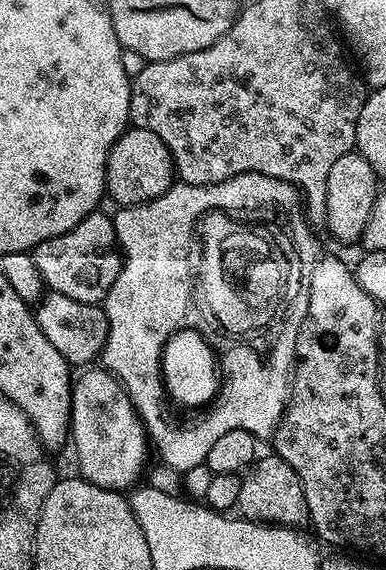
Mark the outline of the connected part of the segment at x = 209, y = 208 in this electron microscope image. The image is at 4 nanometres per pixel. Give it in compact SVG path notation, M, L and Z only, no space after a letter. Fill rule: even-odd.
M241 173L232 179L224 179L215 185L175 183L171 185L168 191L164 191L164 195L139 205L122 207L119 213L115 215L114 230L116 235L119 237L122 233L130 233L130 253L124 258L130 265L130 275L128 275L128 271L122 269L116 283L112 283L112 287L106 296L104 308L110 330L108 331L108 339L102 348L100 361L104 368L126 388L126 394L130 396L134 409L142 419L143 427L148 431L149 440L153 444L155 441L158 444L159 451L162 452L161 460L181 471L197 465L205 465L208 451L216 444L216 439L220 439L220 435L228 435L228 431L243 429L259 439L273 438L274 431L282 418L282 413L286 410L286 402L290 399L290 383L296 364L296 335L300 335L300 323L304 323L304 315L308 311L308 295L302 295L302 297L298 297L298 301L292 303L290 317L284 325L284 331L282 331L282 335L278 339L278 345L276 345L276 351L272 355L264 355L264 357L260 357L260 361L250 351L236 351L232 361L230 361L230 355L228 355L228 359L226 359L226 363L221 370L224 376L220 381L217 398L209 410L211 413L197 425L194 422L195 414L192 412L190 404L178 399L174 393L170 395L170 391L168 391L170 389L170 383L168 383L168 377L166 377L166 331L168 331L166 321L168 319L162 311L158 311L158 307L162 305L162 301L194 301L194 321L196 323L176 329L176 337L182 335L182 333L198 335L200 341L210 351L210 355L216 363L216 368L220 370L220 317L204 303L204 301L208 301L208 297L206 297L206 289L202 285L202 273L204 273L204 267L206 267L206 253L208 253L206 251L208 241L206 241L204 229L206 229L206 221L210 217L222 217L224 221L228 221L230 225L236 227L228 233L228 235L236 235L236 245L230 245L230 247L232 249L238 247L236 249L236 271L234 271L234 275L236 275L236 279L234 279L234 299L250 299L248 297L248 279L252 279L256 275L256 271L262 271L260 275L262 275L262 279L266 279L268 273L276 273L276 269L268 269L268 267L276 267L276 265L290 263L290 261L296 261L296 259L304 259L304 273L300 273L300 281L298 281L296 289L309 289L312 271L308 271L308 269L314 269L314 264L318 262L320 256L318 241L314 238L315 230L306 219L304 198L301 192L286 181L259 173ZM278 199L280 199L280 205L286 207L288 213L294 213L292 217L296 217L296 237L298 237L298 243L302 243L302 253L258 253L256 247L252 245L252 241L246 239L248 235L240 233L240 215L238 215L236 207L260 205L260 203L268 203L268 201L278 201Z

